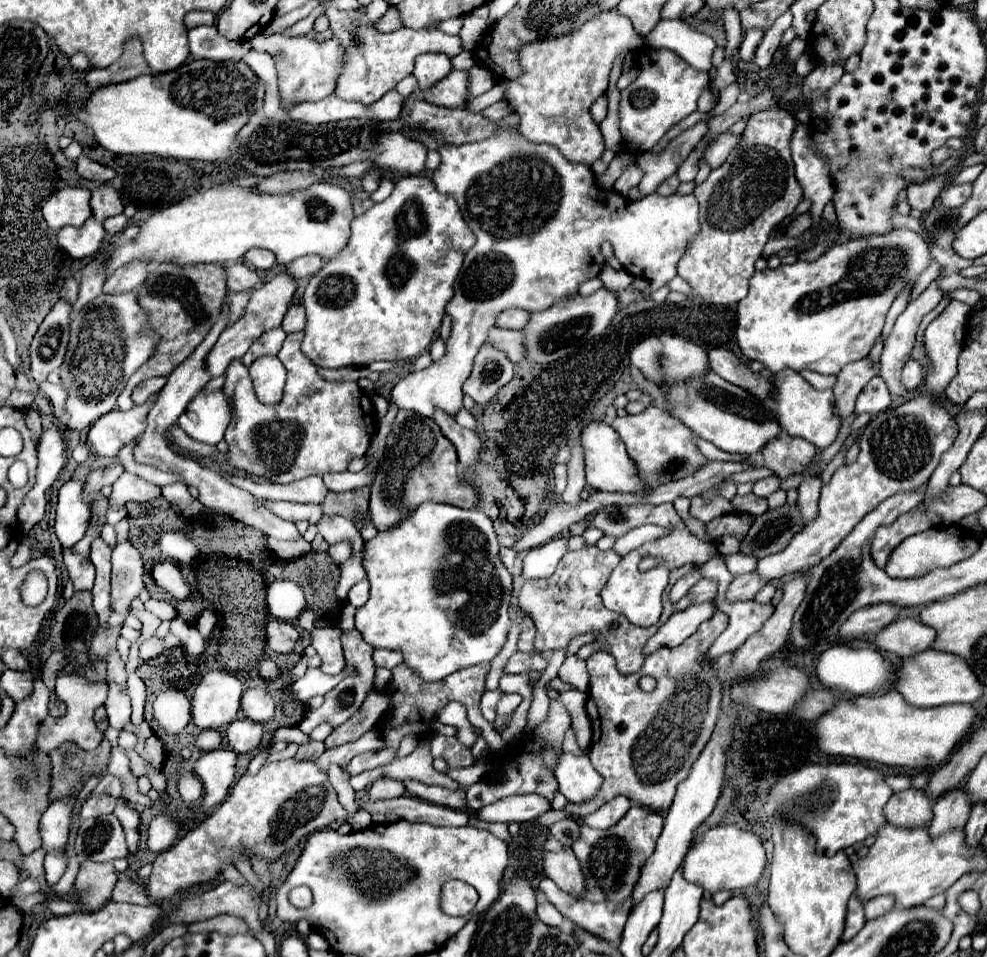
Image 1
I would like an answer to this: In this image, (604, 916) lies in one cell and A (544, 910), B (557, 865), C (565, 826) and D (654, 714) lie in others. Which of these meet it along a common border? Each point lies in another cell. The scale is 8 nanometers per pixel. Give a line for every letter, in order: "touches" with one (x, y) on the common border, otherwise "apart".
A: touches (552, 903)
B: touches (581, 872)
C: touches (579, 835)
D: touches (648, 807)

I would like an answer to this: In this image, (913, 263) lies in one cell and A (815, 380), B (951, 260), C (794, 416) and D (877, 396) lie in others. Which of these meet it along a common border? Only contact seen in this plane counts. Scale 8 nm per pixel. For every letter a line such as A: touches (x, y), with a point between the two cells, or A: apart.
A: touches (817, 372)
B: touches (929, 251)
C: touches (785, 368)
D: apart

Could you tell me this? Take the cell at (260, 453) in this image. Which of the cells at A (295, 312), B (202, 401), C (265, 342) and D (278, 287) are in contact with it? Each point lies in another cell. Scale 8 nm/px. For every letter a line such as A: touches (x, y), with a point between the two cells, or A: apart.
A: touches (294, 332)
B: touches (230, 411)
C: touches (282, 344)
D: touches (229, 363)

